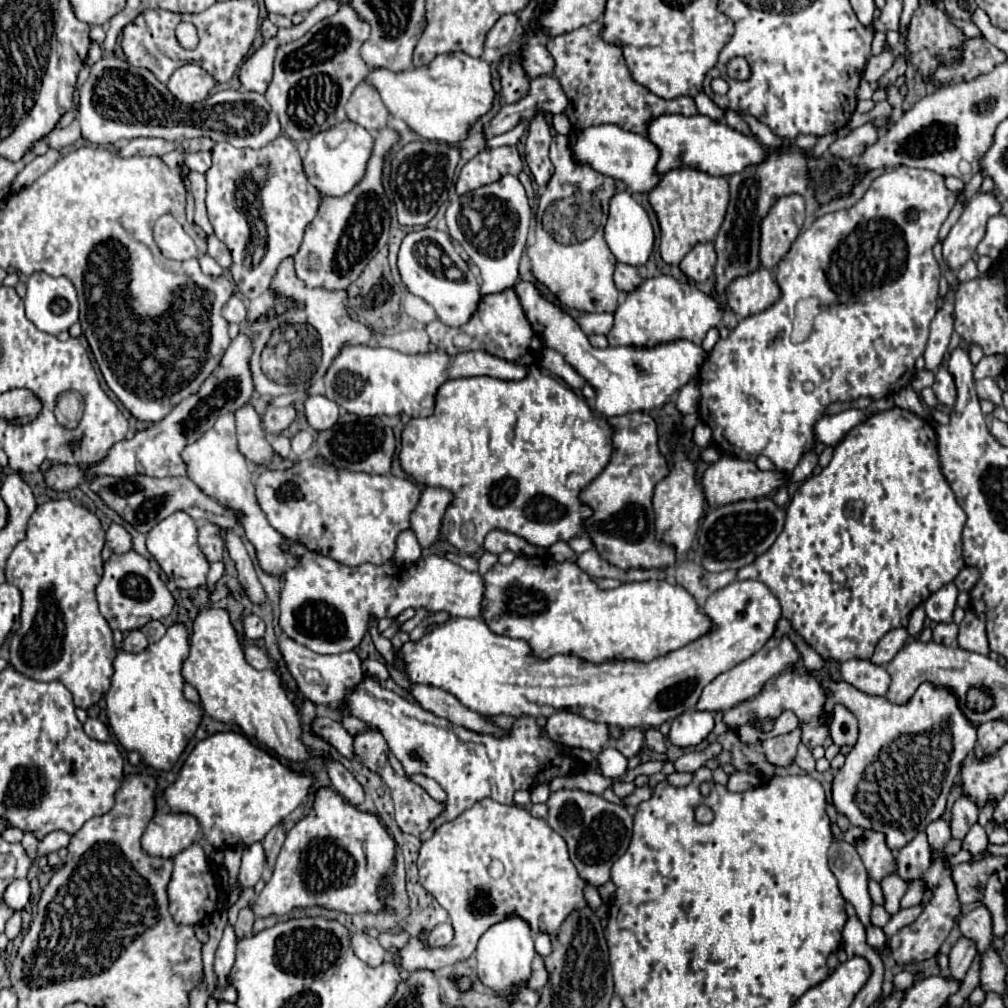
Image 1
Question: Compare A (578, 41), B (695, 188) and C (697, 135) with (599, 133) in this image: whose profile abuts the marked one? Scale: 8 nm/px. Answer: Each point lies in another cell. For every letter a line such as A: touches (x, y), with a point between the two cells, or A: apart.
A: touches (611, 123)
B: touches (656, 185)
C: touches (659, 154)

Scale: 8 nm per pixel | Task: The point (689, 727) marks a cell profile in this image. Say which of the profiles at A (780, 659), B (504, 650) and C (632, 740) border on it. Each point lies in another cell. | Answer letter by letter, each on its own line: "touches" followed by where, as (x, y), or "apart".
A: touches (704, 710)
B: touches (681, 714)
C: apart

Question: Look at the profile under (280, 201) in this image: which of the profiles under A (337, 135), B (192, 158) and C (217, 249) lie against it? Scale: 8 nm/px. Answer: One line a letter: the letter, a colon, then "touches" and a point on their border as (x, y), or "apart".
A: touches (306, 177)
B: touches (210, 162)
C: touches (226, 246)

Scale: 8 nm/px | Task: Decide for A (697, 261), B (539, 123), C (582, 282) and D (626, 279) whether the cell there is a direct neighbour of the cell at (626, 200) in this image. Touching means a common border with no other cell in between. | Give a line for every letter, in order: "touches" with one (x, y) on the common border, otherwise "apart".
A: apart
B: apart
C: touches (605, 240)
D: touches (627, 263)

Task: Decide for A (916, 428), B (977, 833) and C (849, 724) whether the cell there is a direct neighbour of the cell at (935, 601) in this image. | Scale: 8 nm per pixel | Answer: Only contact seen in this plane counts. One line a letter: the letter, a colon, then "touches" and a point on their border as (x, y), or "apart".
A: touches (937, 590)
B: apart
C: apart

